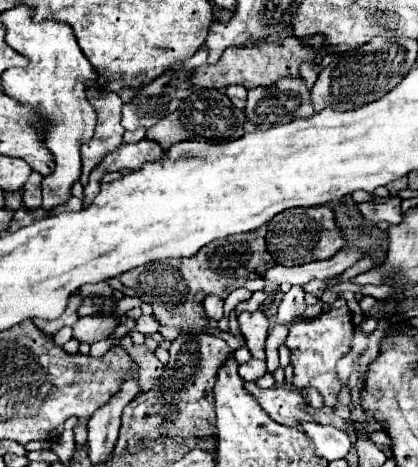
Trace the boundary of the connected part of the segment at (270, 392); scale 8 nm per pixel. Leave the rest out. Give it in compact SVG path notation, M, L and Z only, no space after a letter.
M248 383L246 389L258 401L258 405L280 425L298 427L300 421L312 421L312 417L308 417L300 409L300 405L304 403L304 397L300 391L294 391L288 387L260 389L254 383Z

